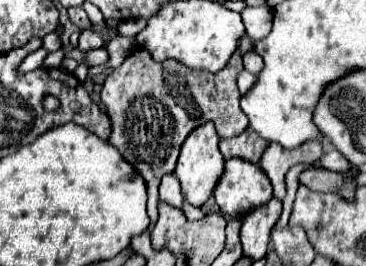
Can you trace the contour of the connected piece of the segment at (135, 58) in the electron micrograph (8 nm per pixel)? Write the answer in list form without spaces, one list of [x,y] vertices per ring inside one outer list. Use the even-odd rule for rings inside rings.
[[[241,39],[239,49],[225,69],[219,73],[193,71],[175,61],[155,63],[141,47],[129,51],[121,67],[113,69],[101,91],[107,113],[113,121],[109,143],[145,177],[149,187],[147,205],[157,205],[157,187],[165,173],[175,169],[179,149],[185,137],[205,121],[213,121],[219,137],[235,137],[247,129],[247,117],[239,107],[241,93],[237,89],[237,75],[243,71],[241,51],[249,51],[251,41]]]

